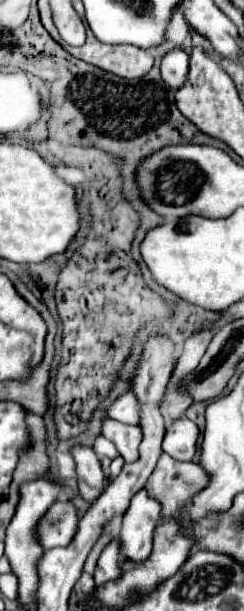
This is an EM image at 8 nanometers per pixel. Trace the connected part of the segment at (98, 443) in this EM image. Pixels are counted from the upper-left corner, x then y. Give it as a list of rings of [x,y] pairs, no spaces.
[[[99,436],[99,438],[95,440],[93,450],[95,450],[95,452],[99,452],[99,454],[103,454],[103,456],[107,456],[107,458],[117,458],[117,456],[119,456],[117,448],[115,448],[109,440],[105,440],[103,436]]]

